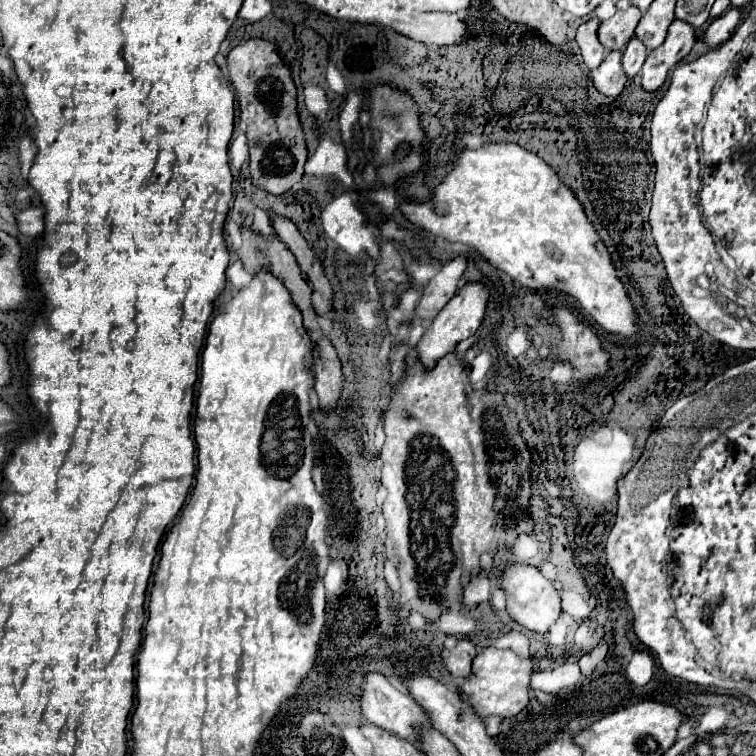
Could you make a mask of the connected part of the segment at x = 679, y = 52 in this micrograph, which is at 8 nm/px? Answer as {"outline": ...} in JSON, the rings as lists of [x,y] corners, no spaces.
{"outline":[[[674,20],[668,28],[668,36],[662,46],[650,52],[646,58],[640,78],[642,86],[646,90],[658,90],[672,66],[676,66],[694,46],[696,42],[696,28],[692,24],[686,24],[684,20]]]}

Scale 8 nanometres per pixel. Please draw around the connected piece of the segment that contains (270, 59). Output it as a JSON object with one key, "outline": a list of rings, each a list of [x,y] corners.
{"outline":[[[248,40],[246,44],[238,44],[228,54],[228,68],[230,68],[230,80],[238,94],[238,106],[240,106],[240,118],[246,122],[248,130],[248,148],[250,148],[250,174],[256,186],[272,192],[272,194],[284,194],[288,192],[296,182],[304,176],[304,162],[308,158],[304,130],[298,116],[298,102],[296,102],[296,84],[292,80],[292,72],[286,66],[282,66],[282,56],[278,62],[278,50],[270,42],[262,44],[266,40]]]}

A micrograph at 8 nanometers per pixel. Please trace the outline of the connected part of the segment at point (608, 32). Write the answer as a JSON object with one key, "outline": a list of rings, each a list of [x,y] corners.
{"outline":[[[628,6],[626,10],[616,10],[616,14],[608,20],[602,20],[598,28],[598,38],[608,50],[624,50],[624,44],[634,36],[634,28],[640,20],[642,12],[636,6]]]}

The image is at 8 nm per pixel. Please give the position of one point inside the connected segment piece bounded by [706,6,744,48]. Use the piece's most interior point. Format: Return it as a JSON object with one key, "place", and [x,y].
{"place":[721,29]}

